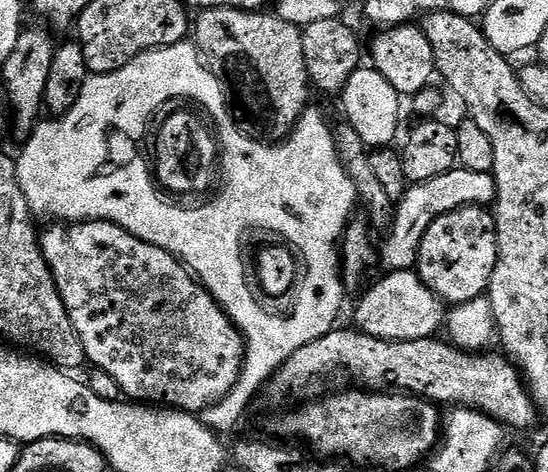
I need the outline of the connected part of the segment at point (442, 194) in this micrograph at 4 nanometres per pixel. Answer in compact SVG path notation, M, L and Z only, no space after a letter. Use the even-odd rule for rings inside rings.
M462 167L445 171L445 175L437 175L437 179L408 184L405 195L395 206L395 218L389 232L384 236L388 237L383 241L383 249L381 245L384 270L387 273L414 270L419 260L421 239L438 217L470 205L494 206L495 198L495 179L491 173L469 171Z

